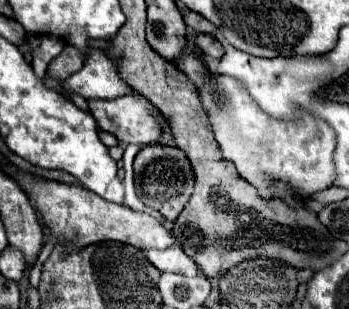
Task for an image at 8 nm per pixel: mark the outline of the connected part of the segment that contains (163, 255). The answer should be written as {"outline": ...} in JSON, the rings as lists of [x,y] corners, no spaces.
{"outline":[[[179,246],[165,248],[165,250],[149,250],[147,258],[161,272],[177,272],[183,276],[197,276],[199,274],[199,268],[193,262],[193,258],[189,258]]]}

